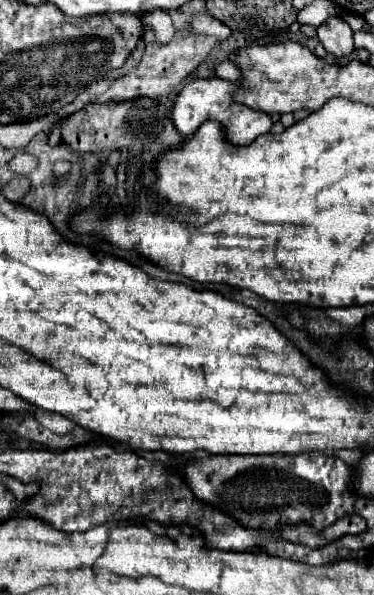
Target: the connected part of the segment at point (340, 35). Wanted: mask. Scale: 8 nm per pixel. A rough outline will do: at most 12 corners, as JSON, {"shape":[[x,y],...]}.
{"shape":[[337,16],[317,28],[321,44],[335,58],[355,50],[353,30]]}

